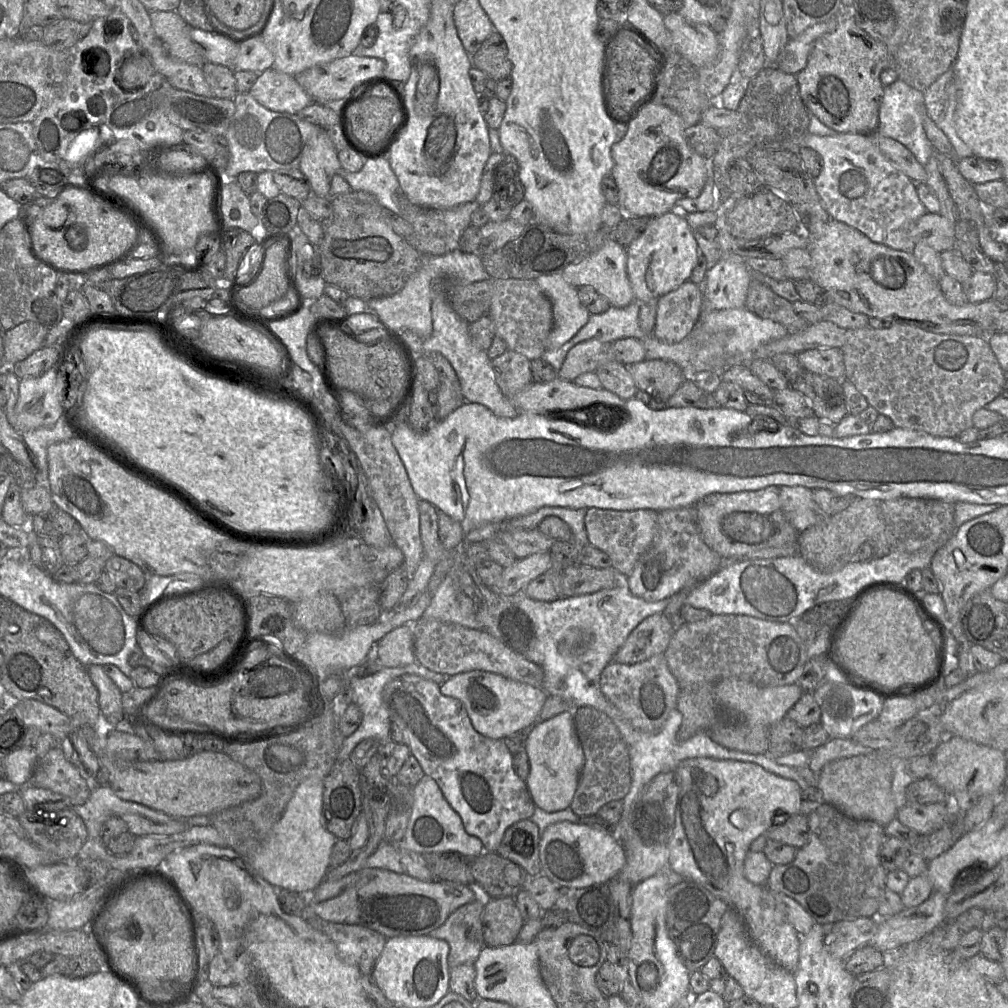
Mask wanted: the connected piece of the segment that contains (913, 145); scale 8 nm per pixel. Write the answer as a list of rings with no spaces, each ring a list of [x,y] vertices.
[[[898,79],[884,87],[877,131],[903,144],[920,164],[925,165],[933,154],[933,147],[924,128],[924,114],[926,113],[923,93]]]

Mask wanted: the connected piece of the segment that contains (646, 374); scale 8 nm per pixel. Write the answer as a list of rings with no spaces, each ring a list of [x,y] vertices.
[[[643,360],[641,362],[625,366],[628,366],[628,370],[638,390],[645,391],[656,398],[660,398],[664,403],[667,403],[667,400],[679,389],[687,377],[693,376],[686,375],[675,363],[663,360]]]

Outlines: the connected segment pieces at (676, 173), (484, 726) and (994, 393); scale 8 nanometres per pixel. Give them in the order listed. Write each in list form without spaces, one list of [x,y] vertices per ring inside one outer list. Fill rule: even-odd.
[[[651,102],[627,126],[624,138],[617,140],[611,147],[614,166],[611,177],[619,190],[618,208],[621,217],[631,214],[637,217],[655,218],[672,210],[679,199],[698,197],[710,177],[710,159],[695,153],[687,144],[684,131],[688,126],[672,109]]]
[[[472,670],[453,675],[440,685],[440,691],[445,696],[461,701],[474,729],[492,739],[504,739],[516,731],[528,730],[536,723],[548,698],[548,694],[543,688],[483,670]]]
[[[892,323],[883,329],[866,326],[846,330],[842,352],[845,378],[854,384],[870,406],[890,418],[894,427],[923,431],[935,437],[955,438],[973,427],[974,413],[1001,396],[1007,381],[985,337],[936,334]]]

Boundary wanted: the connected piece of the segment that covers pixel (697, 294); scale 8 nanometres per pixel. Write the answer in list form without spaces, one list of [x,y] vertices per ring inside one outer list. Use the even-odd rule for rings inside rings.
[[[690,280],[658,298],[652,335],[665,343],[683,340],[693,329],[703,307],[701,287]]]

